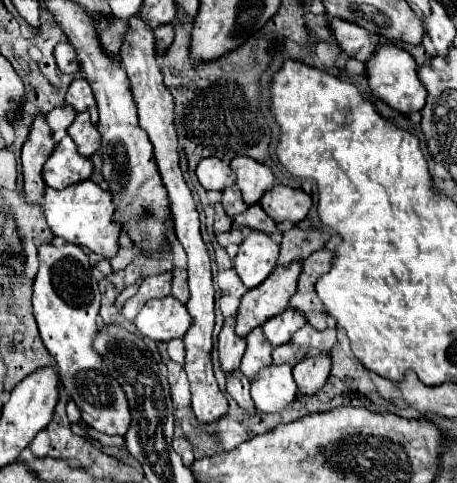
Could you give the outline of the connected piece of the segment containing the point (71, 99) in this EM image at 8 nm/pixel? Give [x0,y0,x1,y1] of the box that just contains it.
[65,79,97,123]

